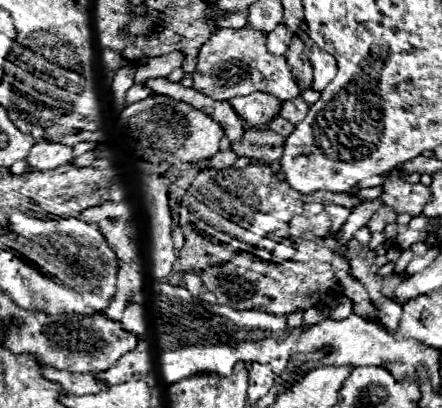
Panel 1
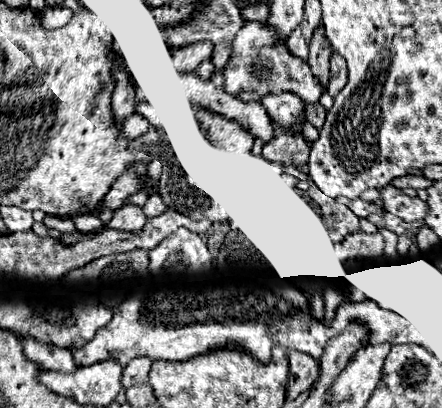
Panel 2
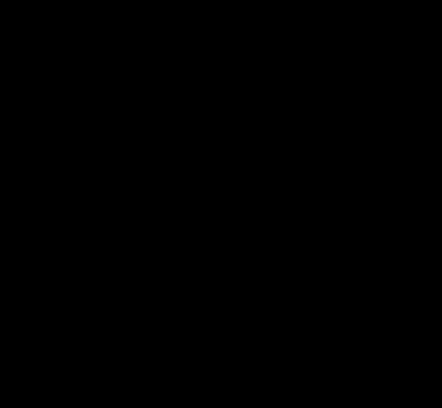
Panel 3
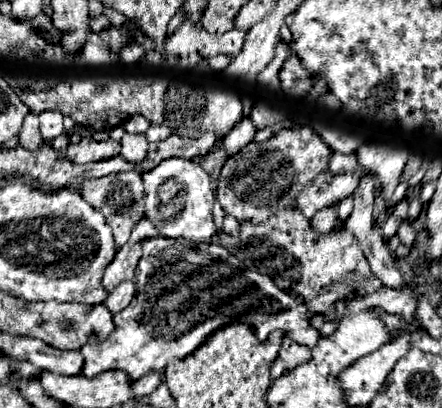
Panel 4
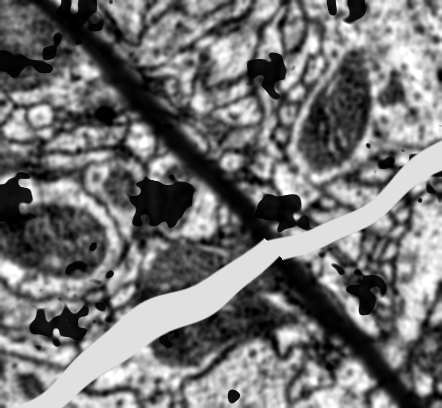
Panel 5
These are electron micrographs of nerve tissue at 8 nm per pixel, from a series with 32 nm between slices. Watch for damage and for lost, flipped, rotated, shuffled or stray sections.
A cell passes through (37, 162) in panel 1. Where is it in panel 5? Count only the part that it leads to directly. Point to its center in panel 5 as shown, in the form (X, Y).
(41, 115)

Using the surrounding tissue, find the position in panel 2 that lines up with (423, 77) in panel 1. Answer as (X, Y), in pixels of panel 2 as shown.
(423, 87)

